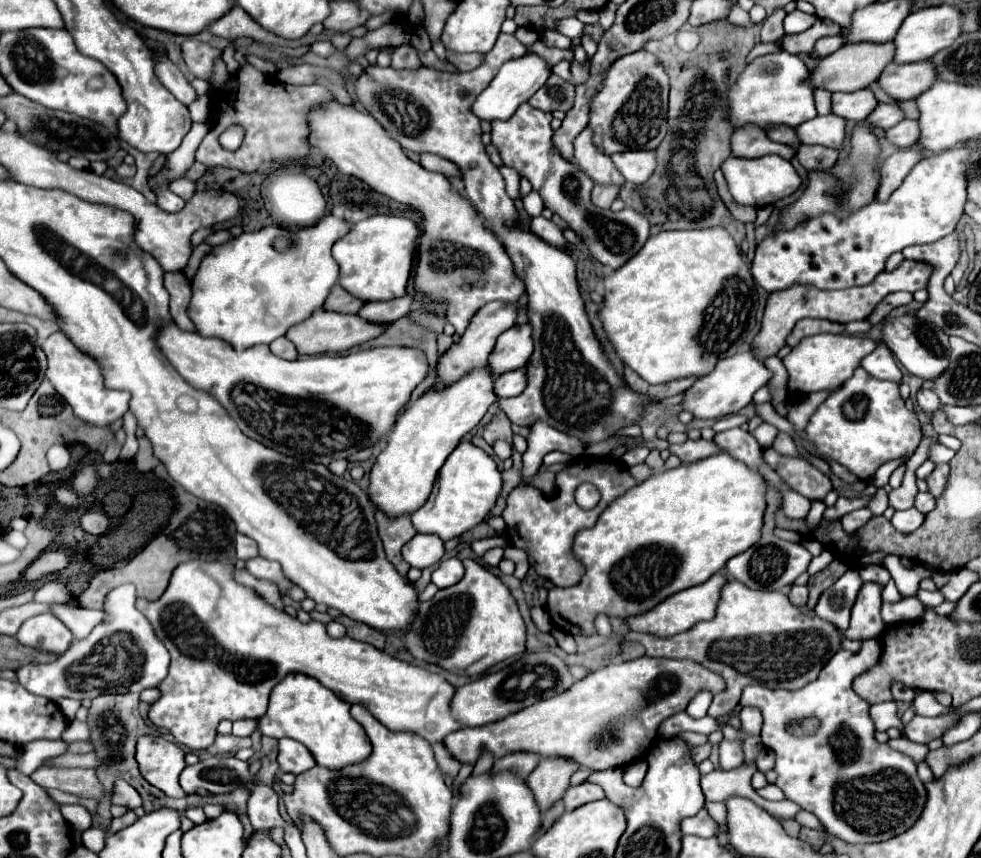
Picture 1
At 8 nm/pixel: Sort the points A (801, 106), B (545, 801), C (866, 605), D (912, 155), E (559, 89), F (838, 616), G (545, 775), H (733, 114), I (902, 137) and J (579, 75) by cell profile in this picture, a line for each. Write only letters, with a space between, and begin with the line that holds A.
A H
B G
C
D
E
F
I
J

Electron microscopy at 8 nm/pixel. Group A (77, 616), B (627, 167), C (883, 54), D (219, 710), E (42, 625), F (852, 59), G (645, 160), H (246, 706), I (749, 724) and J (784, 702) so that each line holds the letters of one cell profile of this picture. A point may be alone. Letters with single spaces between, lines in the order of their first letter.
A
B G
C F
D H
E
I
J

